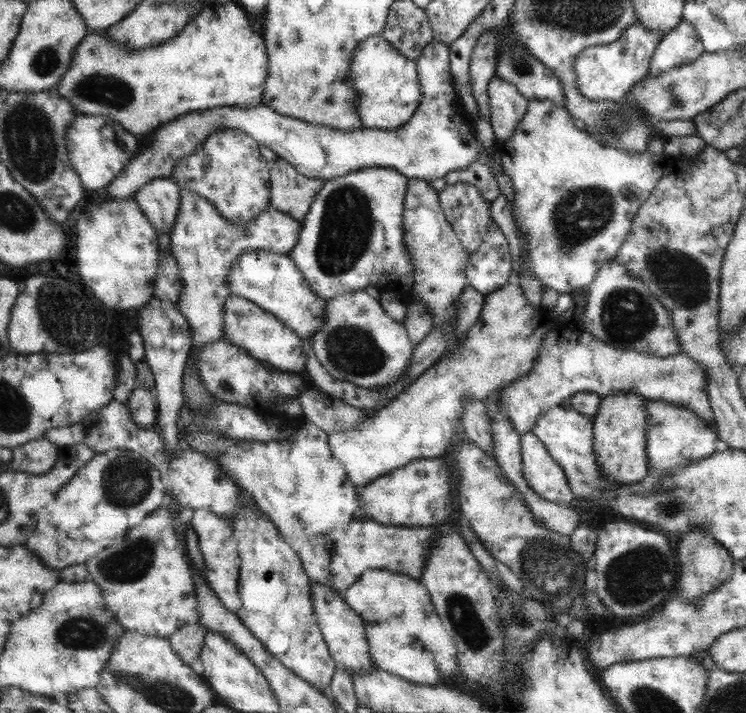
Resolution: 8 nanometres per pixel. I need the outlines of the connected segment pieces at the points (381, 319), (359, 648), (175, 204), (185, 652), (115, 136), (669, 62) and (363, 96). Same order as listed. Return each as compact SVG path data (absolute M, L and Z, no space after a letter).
M366 290L344 292L327 300L323 321L323 327L313 336L311 348L320 364L337 380L368 390L381 390L405 376L415 346L410 342L405 326L394 320L383 309L381 302L368 295Z
M310 582L310 600L312 600L317 624L337 668L348 672L363 672L376 667L368 652L364 624L360 616L347 604L346 597L334 589L326 589L322 585Z
M158 178L139 188L132 199L155 231L171 234L181 203L180 188L172 179Z
M199 623L186 624L168 638L172 651L190 665L199 658L207 628Z
M76 114L74 121L66 128L64 140L70 164L83 187L88 190L106 188L123 172L128 162L142 151L137 137L124 130L124 127L114 120L101 115Z
M682 20L658 43L654 54L649 59L647 75L658 76L668 69L690 64L704 52L696 29L689 22Z
M374 34L358 43L351 57L348 80L357 92L356 112L364 128L386 130L390 134L406 125L420 105L423 92L419 83L417 64L394 48L381 34Z

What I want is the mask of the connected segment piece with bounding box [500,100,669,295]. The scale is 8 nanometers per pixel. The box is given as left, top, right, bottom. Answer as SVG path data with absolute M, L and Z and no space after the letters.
M529 100L526 113L520 121L520 125L516 126L516 131L512 136L508 137L508 141L504 142L504 150L502 158L508 161L503 162L504 174L508 176L508 180L512 182L512 188L515 192L515 199L512 206L513 216L517 224L518 238L521 253L521 271L519 276L524 273L532 273L544 286L544 288L552 288L559 294L570 294L575 288L588 288L590 283L596 278L597 272L602 268L604 263L614 260L616 253L620 250L620 246L626 240L627 234L632 228L633 218L640 208L640 205L652 194L654 187L664 176L664 168L668 162L668 157L664 154L658 155L652 152L626 153L616 148L602 147L594 138L590 137L587 132L582 132L574 126L573 117L566 109L552 104L551 100Z

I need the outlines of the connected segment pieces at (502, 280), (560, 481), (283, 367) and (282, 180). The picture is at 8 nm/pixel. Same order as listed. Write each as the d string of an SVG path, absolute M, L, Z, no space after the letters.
M491 219L480 249L469 255L466 267L467 286L490 294L504 286L512 272L509 245L503 232Z
M531 432L521 435L523 475L530 488L550 503L572 506L576 499L562 467Z
M230 295L223 310L224 338L245 349L256 360L268 362L278 371L302 372L305 370L305 350L301 338L273 314L266 312L251 300Z
M280 157L270 163L269 204L301 223L325 181L303 176L288 163Z

